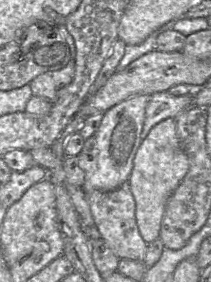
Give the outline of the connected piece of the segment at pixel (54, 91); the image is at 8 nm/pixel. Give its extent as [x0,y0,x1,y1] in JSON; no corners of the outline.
[30,59,75,103]

